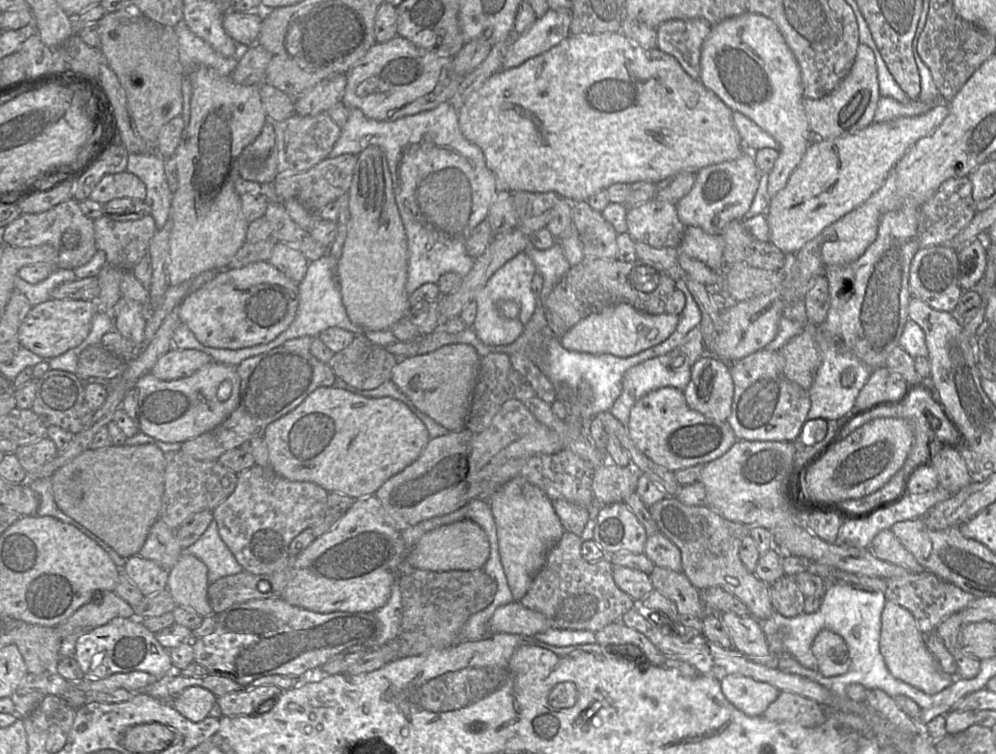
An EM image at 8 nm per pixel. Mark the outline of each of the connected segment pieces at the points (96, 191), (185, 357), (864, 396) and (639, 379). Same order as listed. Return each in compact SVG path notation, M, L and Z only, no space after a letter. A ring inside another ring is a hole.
M124 171L105 175L92 190L89 199L105 204L115 198L145 200L146 185L136 175Z
M172 347L158 358L150 373L159 380L176 380L191 376L213 361L213 358L203 351Z
M886 365L873 369L855 400L853 411L866 410L875 405L896 405L905 395L907 386L904 378Z
M677 347L663 356L648 359L631 367L623 376L621 394L609 412L627 428L631 409L640 398L650 391L663 387L674 387L683 391L689 383L691 369L692 366L687 363Z

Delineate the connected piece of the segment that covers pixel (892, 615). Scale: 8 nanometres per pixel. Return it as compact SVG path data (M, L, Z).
M887 601L883 612L880 630L880 651L889 672L899 679L922 692L933 695L948 688L954 677L944 672L924 642L924 634L918 629L916 620L906 608Z

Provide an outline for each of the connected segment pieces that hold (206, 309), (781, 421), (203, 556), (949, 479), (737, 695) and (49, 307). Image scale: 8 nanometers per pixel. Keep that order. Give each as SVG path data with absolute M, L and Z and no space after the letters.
M268 261L221 270L179 305L179 317L196 339L213 348L240 349L266 344L288 329L299 307L299 283Z
M760 349L736 362L730 363L734 383L731 413L726 420L738 440L748 441L794 441L799 435L811 407L808 390L790 381L783 373L784 359L778 350Z
M213 520L201 537L183 552L200 559L208 569L208 581L238 574L244 568L219 535L217 523Z
M950 443L942 445L931 456L928 464L935 468L939 485L951 494L959 492L973 482L964 458Z
M738 674L724 676L720 685L728 701L748 716L761 716L780 693L767 682Z
M49 299L32 306L18 330L20 344L44 360L57 357L86 339L98 310L95 300Z

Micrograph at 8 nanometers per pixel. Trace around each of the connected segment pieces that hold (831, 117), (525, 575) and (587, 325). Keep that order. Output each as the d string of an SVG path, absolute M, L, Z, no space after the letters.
M860 43L850 72L832 92L817 99L804 97L803 105L813 137L835 138L852 135L866 128L874 122L880 97L875 54L869 46Z
M517 476L489 498L497 527L501 564L515 602L528 591L534 577L543 567L547 554L562 538L565 529L556 514L552 500L537 486Z
M620 303L610 306L579 322L561 338L561 345L575 352L590 354L611 354L617 357L630 357L665 341L675 330L679 315L648 314L633 306Z

